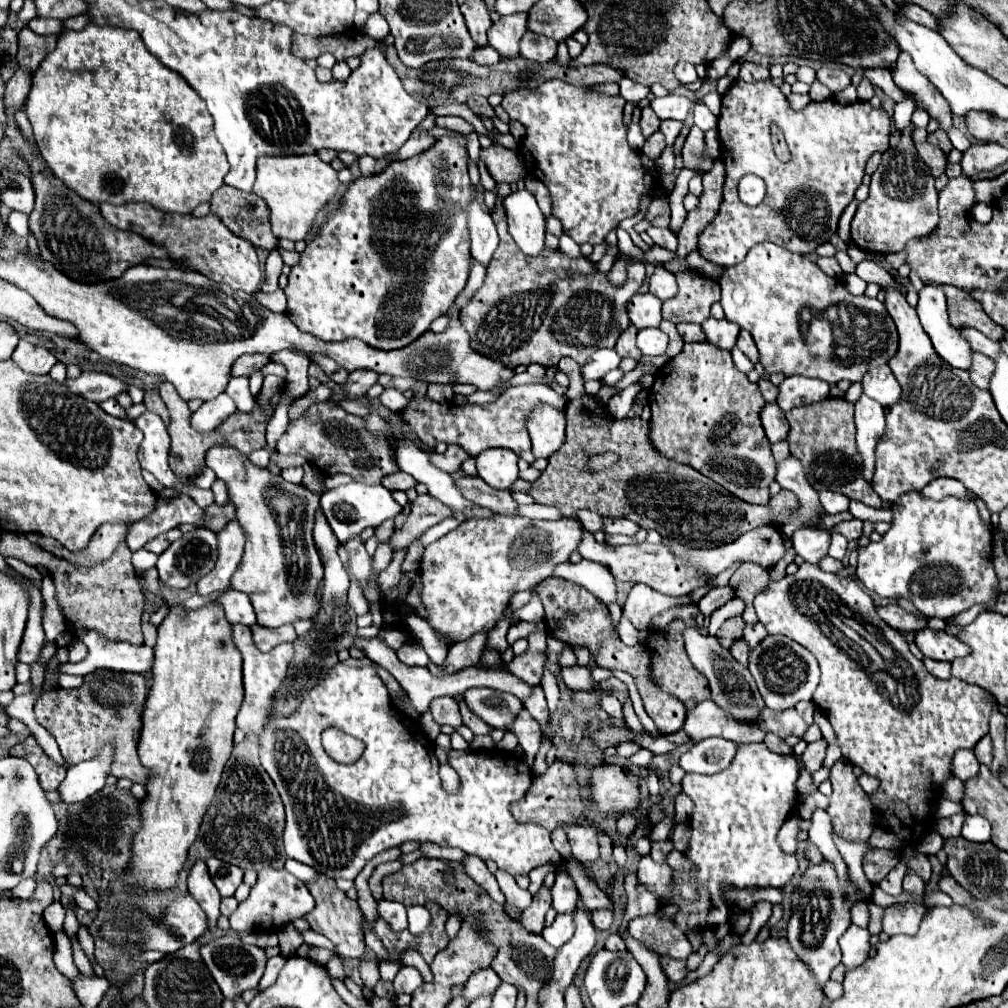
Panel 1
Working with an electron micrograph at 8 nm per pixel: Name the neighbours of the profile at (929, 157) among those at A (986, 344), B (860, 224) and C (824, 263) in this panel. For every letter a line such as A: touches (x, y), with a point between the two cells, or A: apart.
A: apart
B: touches (923, 161)
C: apart

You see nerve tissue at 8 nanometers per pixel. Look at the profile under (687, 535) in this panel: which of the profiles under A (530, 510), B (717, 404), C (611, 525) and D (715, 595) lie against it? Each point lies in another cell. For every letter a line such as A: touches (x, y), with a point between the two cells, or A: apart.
A: touches (550, 505)
B: touches (699, 471)
C: touches (624, 518)
D: apart

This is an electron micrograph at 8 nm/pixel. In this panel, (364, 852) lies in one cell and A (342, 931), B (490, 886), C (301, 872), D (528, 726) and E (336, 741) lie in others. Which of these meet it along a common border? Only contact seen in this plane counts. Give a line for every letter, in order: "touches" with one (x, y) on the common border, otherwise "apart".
A: touches (324, 874)
B: touches (477, 856)
C: touches (303, 863)
D: touches (526, 762)
E: touches (346, 733)

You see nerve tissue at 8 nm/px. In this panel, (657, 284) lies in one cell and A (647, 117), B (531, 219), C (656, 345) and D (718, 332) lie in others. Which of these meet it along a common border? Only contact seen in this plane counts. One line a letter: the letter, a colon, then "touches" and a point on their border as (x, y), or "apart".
A: apart
B: apart
C: apart
D: apart

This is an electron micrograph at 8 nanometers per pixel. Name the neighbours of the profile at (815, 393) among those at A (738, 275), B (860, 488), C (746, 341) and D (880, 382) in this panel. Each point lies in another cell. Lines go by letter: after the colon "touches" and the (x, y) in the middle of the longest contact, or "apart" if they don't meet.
A: touches (810, 377)
B: touches (807, 405)
C: apart
D: apart

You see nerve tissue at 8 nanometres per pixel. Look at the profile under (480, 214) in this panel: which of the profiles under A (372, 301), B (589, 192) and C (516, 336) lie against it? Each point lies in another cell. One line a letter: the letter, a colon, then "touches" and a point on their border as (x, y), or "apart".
A: touches (468, 225)
B: apart
C: touches (498, 238)

